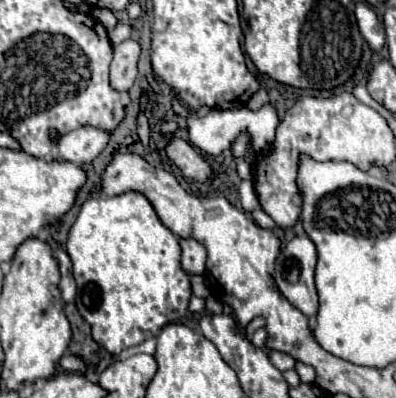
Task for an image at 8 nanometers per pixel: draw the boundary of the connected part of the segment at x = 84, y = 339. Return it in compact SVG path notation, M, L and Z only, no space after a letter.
M65 304L65 314L67 314L67 318L71 322L71 330L73 330L69 350L75 354L81 354L85 360L89 360L89 364L95 364L99 360L97 358L99 344L91 336L91 326L81 318L75 304Z

